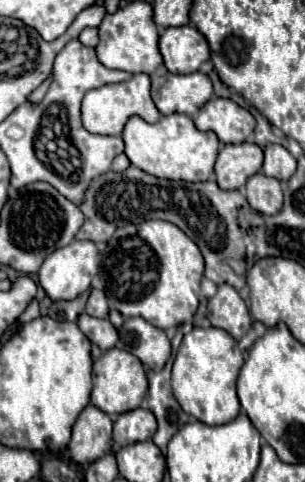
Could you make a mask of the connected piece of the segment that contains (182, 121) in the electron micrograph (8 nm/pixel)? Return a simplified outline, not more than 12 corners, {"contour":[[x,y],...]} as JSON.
{"contour":[[187,114],[131,116],[131,164],[157,178],[205,182],[219,140]]}

